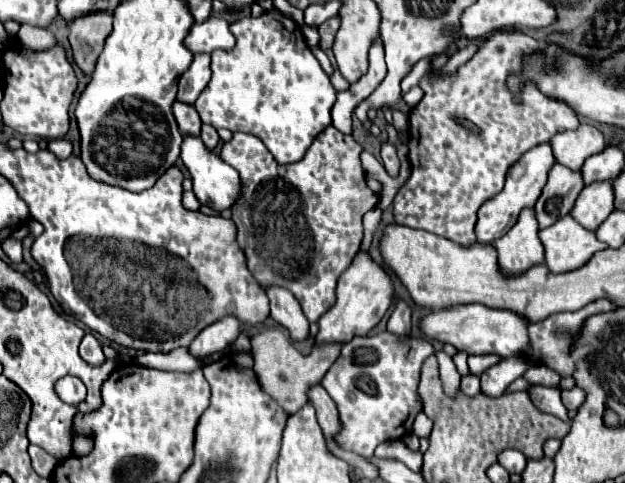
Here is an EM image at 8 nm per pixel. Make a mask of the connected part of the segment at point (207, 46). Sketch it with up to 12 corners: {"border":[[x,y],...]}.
{"border":[[209,17],[191,27],[185,45],[197,53],[231,49],[229,23]]}

